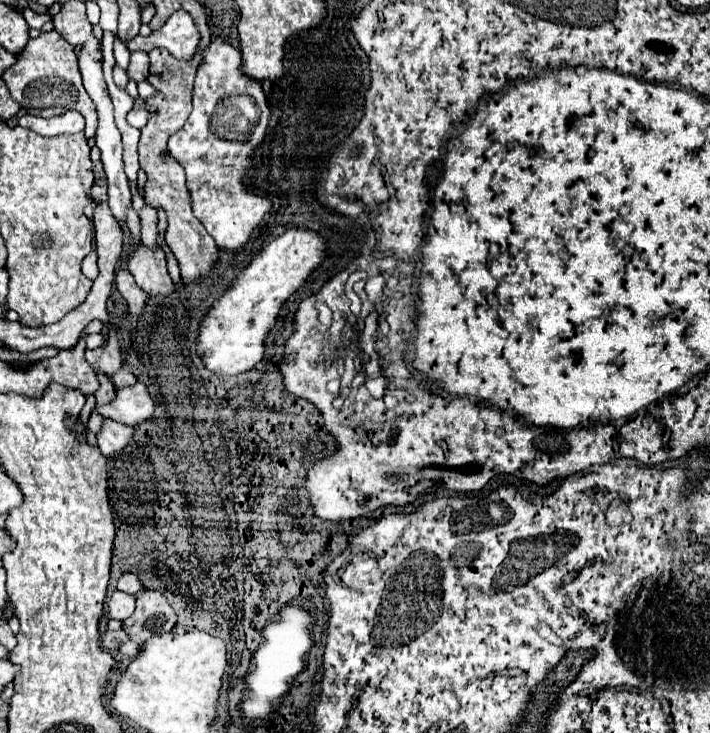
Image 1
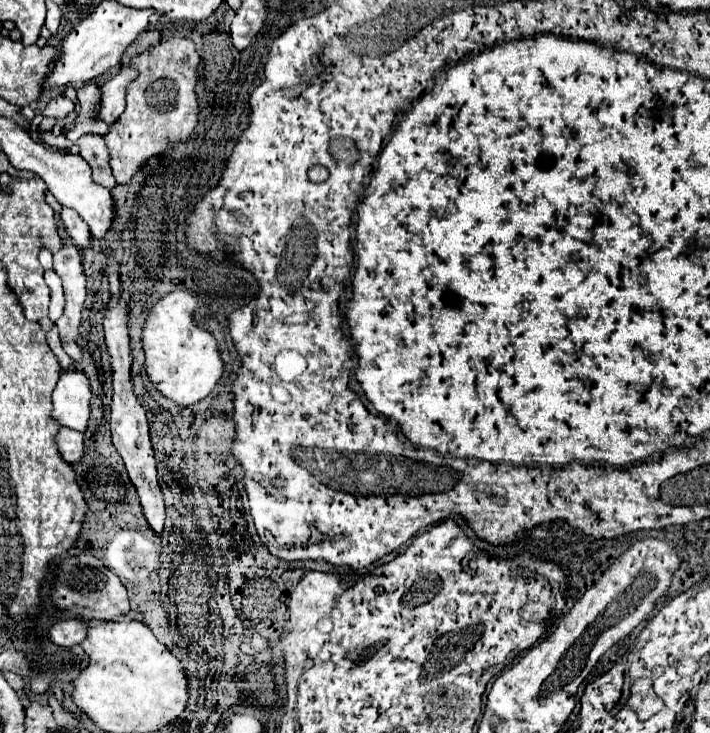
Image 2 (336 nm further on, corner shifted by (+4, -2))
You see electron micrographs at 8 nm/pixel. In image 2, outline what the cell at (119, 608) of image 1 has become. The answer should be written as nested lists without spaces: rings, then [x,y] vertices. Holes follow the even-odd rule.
[[[66,619],[66,621],[58,621],[50,627],[48,639],[60,647],[72,647],[72,645],[82,643],[82,639],[86,637],[86,631],[88,631],[86,621]]]

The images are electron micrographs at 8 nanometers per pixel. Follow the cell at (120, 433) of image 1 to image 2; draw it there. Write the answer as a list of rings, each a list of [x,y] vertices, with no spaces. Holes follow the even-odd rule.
[[[60,427],[56,435],[56,445],[58,453],[62,455],[62,459],[66,459],[66,463],[76,463],[84,455],[84,435],[80,431]]]

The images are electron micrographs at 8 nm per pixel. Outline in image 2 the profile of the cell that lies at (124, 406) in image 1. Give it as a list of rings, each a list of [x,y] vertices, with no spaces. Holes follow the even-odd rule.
[[[66,371],[60,375],[52,393],[50,417],[62,427],[86,431],[90,417],[90,383],[80,371]]]

